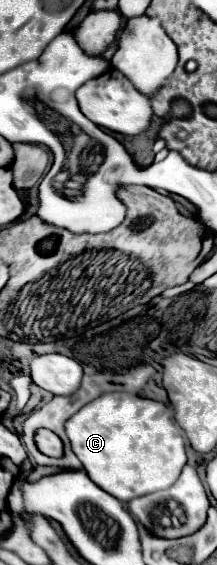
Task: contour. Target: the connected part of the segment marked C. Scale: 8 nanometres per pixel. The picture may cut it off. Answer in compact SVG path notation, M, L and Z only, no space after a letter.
M128 392L102 394L100 398L86 404L80 412L76 412L66 422L66 432L72 442L74 454L84 464L90 480L118 500L128 502L136 496L146 496L146 494L170 488L186 464L182 428L172 418L170 408L164 406L162 402L140 398L136 394L128 394Z

